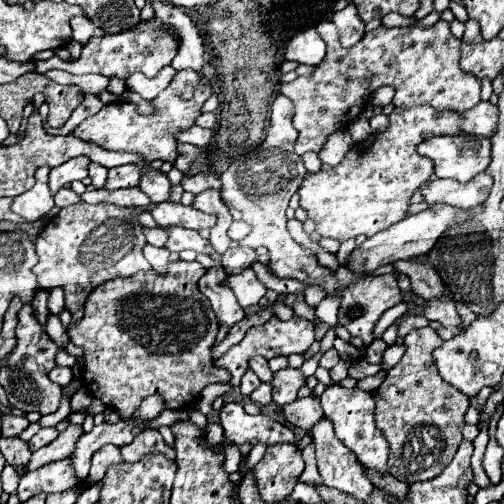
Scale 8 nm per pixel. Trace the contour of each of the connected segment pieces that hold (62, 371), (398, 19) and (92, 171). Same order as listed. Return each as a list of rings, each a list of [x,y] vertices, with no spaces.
[[[55,367],[51,373],[49,373],[49,379],[55,381],[57,385],[65,387],[71,379],[73,379],[73,371],[69,367]]]
[[[387,13],[381,21],[383,21],[385,27],[411,27],[411,25],[417,23],[415,17],[405,17],[405,15],[399,15],[399,13]]]
[[[91,163],[89,165],[89,179],[91,179],[91,185],[95,189],[101,189],[105,185],[105,181],[107,181],[107,169],[97,165],[97,163]]]

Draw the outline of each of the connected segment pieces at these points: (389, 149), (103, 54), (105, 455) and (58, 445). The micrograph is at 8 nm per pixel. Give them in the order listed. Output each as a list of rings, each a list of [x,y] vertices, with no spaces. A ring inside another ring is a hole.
[[[431,105],[413,109],[397,107],[389,115],[391,125],[387,131],[375,133],[363,141],[359,149],[351,149],[337,167],[323,165],[317,173],[305,175],[299,189],[299,207],[315,221],[315,231],[321,237],[333,237],[337,241],[359,235],[373,237],[405,217],[413,193],[433,175],[433,161],[415,151],[423,141],[423,133],[461,133],[461,117],[455,111],[439,113],[439,117],[435,117],[435,113],[437,111]]]
[[[153,17],[149,21],[141,21],[139,25],[115,35],[91,37],[77,61],[68,62],[57,56],[48,60],[35,61],[35,71],[45,74],[51,69],[60,69],[69,71],[73,75],[101,73],[105,77],[119,77],[123,81],[135,71],[141,71],[147,77],[155,77],[165,65],[171,65],[173,57],[177,55],[177,49],[179,49],[179,39],[173,33],[169,33],[169,29],[159,19]]]
[[[105,445],[105,449],[99,449],[95,455],[93,455],[93,461],[91,461],[91,471],[89,471],[89,477],[87,477],[87,483],[89,485],[95,485],[99,483],[107,469],[111,465],[117,465],[121,463],[123,457],[121,457],[121,451],[115,447],[115,445]]]
[[[69,425],[63,433],[59,433],[59,437],[49,443],[47,447],[35,451],[31,455],[31,463],[25,467],[29,471],[33,469],[39,469],[51,461],[59,461],[59,459],[67,459],[67,455],[73,453],[75,445],[77,445],[77,439],[83,435],[83,427],[81,425]]]

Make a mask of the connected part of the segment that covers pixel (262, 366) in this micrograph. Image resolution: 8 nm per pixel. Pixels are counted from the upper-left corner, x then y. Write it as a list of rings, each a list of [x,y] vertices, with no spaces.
[[[253,357],[253,361],[249,361],[249,367],[255,371],[255,375],[263,381],[269,383],[273,379],[273,371],[269,369],[269,363],[263,357]]]

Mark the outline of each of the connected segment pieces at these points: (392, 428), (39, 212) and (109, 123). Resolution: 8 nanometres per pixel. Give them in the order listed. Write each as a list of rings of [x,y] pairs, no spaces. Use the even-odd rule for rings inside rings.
[[[431,327],[411,331],[405,337],[407,351],[403,359],[387,373],[387,379],[377,389],[375,423],[391,449],[387,461],[389,475],[405,483],[429,481],[437,477],[457,453],[463,439],[463,415],[469,407],[469,399],[461,391],[447,385],[435,367],[432,353],[442,342]]]
[[[43,165],[35,171],[35,185],[17,195],[11,209],[21,215],[25,221],[37,221],[41,219],[43,215],[47,215],[51,209],[53,209],[53,195],[51,195],[51,189],[47,185],[47,177],[49,177],[49,167]]]
[[[191,69],[179,71],[175,75],[175,79],[171,81],[171,85],[159,93],[159,97],[155,97],[151,103],[155,105],[155,113],[149,117],[137,115],[137,109],[127,103],[111,103],[105,105],[97,115],[87,117],[79,127],[77,127],[77,139],[83,141],[93,141],[99,147],[107,149],[107,151],[127,151],[127,153],[137,153],[141,157],[145,157],[145,161],[175,161],[177,157],[177,139],[175,133],[181,129],[187,129],[191,125],[195,125],[195,119],[201,115],[201,107],[203,103],[209,99],[209,95],[213,93],[211,87],[201,87],[199,85],[199,75]],[[187,85],[195,87],[195,97],[191,101],[183,101],[181,93]]]

